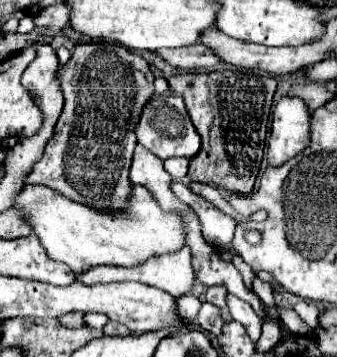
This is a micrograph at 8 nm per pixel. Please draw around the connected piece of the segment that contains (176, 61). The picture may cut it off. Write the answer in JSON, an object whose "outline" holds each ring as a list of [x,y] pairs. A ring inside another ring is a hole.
{"outline":[[[203,43],[193,47],[179,47],[179,49],[159,49],[157,51],[169,65],[189,71],[211,71],[213,67],[221,65],[215,51],[209,51]]]}

